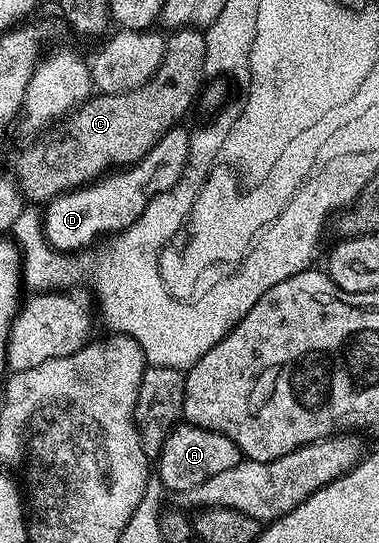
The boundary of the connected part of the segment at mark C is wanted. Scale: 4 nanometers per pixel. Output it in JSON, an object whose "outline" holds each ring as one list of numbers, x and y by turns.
{"outline":[[187,27,175,29,166,37,166,54,160,63,160,67,140,87,123,93,98,93,91,95,77,109,63,117,53,127,46,129,37,139,31,140,30,145,18,157,18,173,16,180,21,188,22,196,27,202,49,203,62,193,68,193,71,189,80,189,91,181,127,165,134,165,168,130,175,128,178,121,199,100,204,89,202,80,206,77,206,34,201,28]]}

